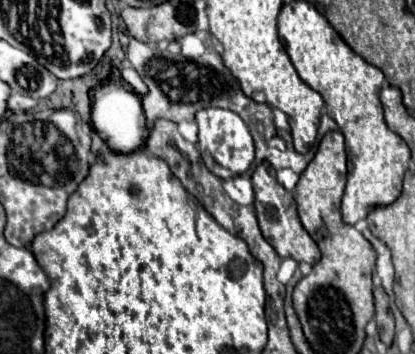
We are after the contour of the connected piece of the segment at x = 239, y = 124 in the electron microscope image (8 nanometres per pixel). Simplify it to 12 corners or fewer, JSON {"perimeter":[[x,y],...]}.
{"perimeter":[[235,112],[195,114],[197,148],[221,180],[247,172],[255,146]]}

